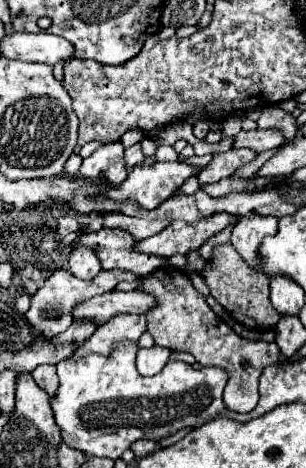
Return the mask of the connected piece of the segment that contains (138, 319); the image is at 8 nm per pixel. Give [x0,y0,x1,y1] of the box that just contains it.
[73,314,147,358]

